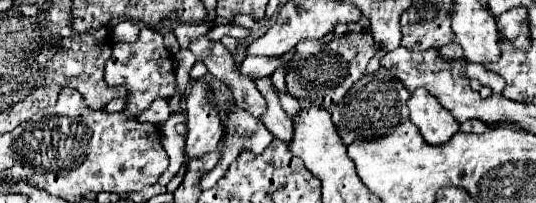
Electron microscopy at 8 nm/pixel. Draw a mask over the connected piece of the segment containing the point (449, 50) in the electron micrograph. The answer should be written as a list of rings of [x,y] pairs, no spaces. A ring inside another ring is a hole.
[[[452,42],[450,44],[447,44],[445,46],[442,46],[437,49],[439,52],[439,56],[445,60],[453,60],[453,59],[463,59],[466,60],[466,58],[463,55],[463,50],[459,44],[456,42]]]

